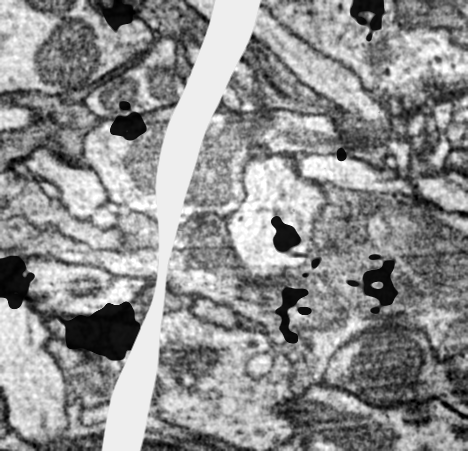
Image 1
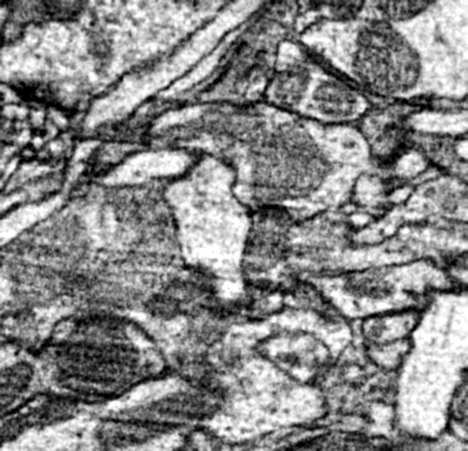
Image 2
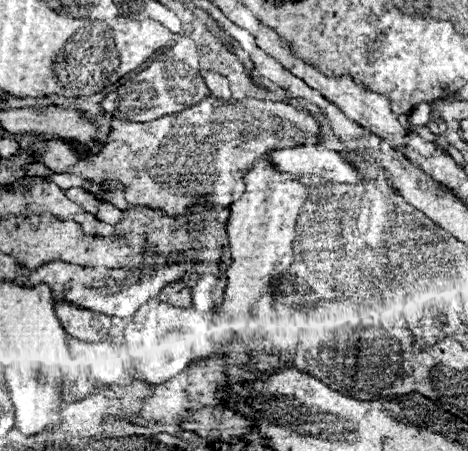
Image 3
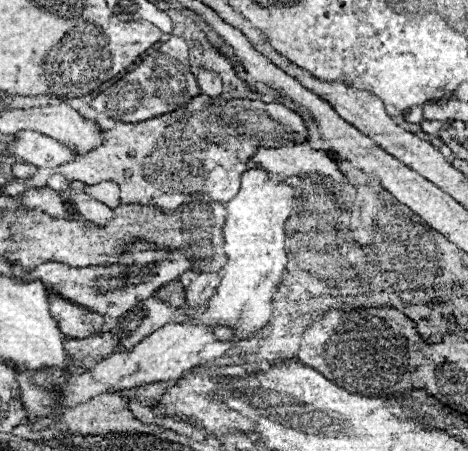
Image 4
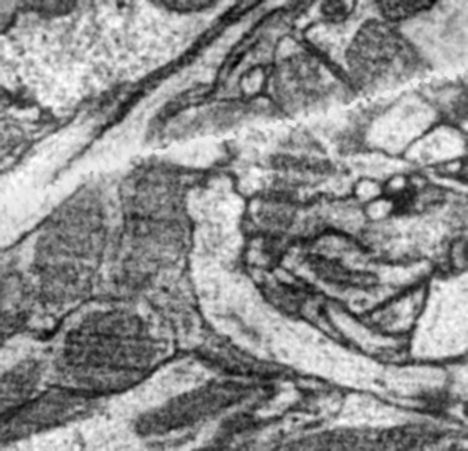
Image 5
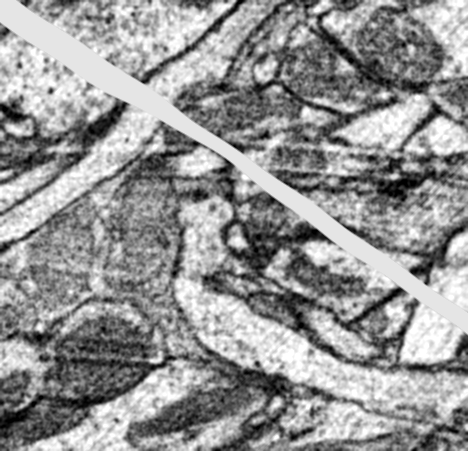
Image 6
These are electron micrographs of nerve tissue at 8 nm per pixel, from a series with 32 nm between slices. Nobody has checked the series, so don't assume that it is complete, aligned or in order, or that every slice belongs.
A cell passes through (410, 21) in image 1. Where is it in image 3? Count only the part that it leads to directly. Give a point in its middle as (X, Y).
(436, 1)

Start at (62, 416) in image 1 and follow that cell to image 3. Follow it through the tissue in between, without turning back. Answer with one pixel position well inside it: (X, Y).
(25, 334)

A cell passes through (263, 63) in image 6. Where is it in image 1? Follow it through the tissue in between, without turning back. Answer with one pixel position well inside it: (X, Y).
(230, 98)

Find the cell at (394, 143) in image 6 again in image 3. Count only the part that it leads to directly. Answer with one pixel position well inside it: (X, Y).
(66, 122)

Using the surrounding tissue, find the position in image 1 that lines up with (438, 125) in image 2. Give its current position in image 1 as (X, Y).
(13, 121)

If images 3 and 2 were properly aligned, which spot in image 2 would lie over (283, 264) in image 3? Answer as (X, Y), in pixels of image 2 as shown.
(191, 265)

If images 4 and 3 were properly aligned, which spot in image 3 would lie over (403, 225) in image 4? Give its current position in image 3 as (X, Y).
(410, 224)

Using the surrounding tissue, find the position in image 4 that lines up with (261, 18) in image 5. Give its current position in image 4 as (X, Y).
(200, 17)

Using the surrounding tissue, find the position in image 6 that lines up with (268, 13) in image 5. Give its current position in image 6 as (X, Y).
(280, 3)

